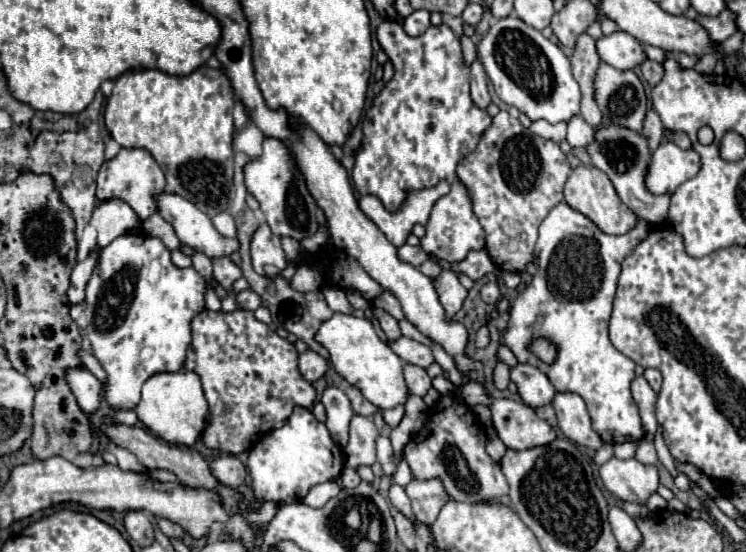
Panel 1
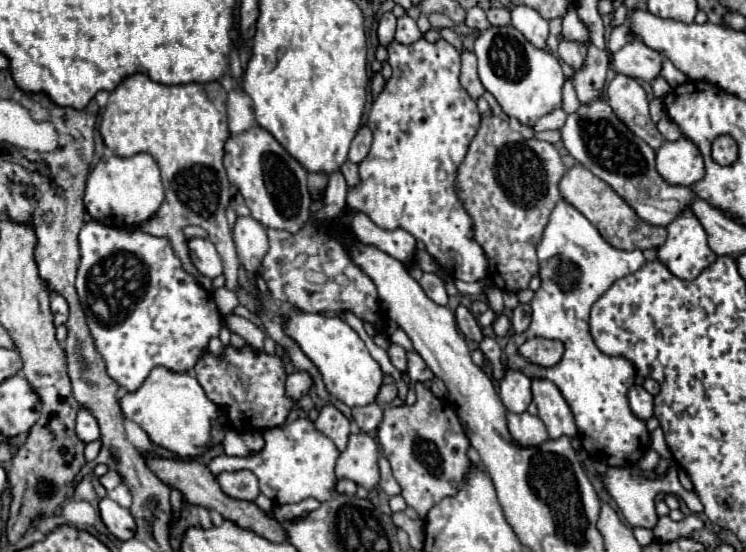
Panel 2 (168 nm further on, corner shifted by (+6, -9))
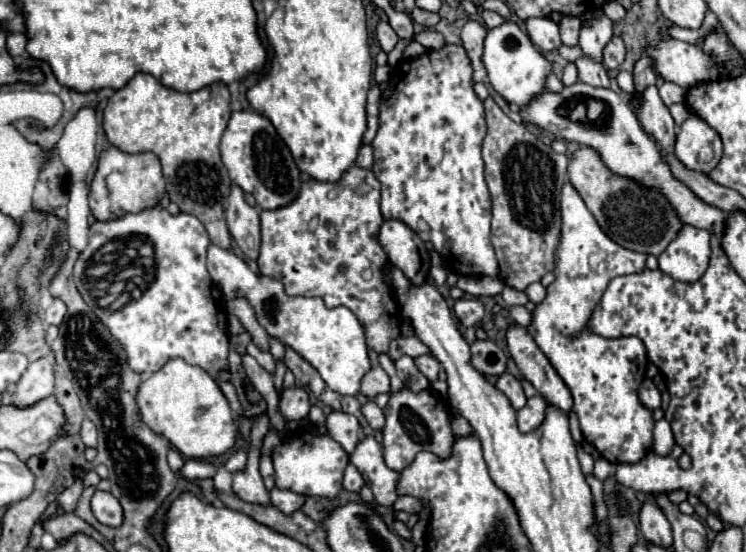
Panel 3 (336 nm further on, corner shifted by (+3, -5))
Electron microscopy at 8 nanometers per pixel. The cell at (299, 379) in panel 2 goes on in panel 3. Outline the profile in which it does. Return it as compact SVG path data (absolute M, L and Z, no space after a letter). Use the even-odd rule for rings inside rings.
M301 387L283 391L279 409L281 409L281 415L283 415L285 421L301 421L301 419L305 419L307 413L309 413L309 407L311 407L309 397Z

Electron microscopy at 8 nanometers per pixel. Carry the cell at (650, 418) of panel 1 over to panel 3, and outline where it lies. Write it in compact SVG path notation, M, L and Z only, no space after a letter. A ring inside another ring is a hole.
M645 379L639 387L639 399L645 407L649 409L659 409L661 407L661 393L659 389L653 385L651 379Z

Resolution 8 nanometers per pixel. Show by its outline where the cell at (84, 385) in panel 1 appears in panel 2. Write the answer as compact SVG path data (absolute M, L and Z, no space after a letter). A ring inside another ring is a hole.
M80 407L80 411L78 411L78 417L76 417L76 435L78 435L84 443L96 441L96 439L100 437L98 421L94 419L92 411L86 409L86 407Z

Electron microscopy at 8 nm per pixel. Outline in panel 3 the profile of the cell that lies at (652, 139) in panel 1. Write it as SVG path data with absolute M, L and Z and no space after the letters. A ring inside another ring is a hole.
M665 81L661 87L659 87L659 95L663 99L665 105L673 105L673 103L681 103L685 99L685 89L677 87L675 83L669 83Z

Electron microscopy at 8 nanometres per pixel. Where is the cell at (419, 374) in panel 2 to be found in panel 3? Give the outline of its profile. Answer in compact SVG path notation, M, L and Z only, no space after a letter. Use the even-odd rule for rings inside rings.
M421 355L415 359L417 369L429 379L429 381L437 381L437 373L439 373L439 361L433 355Z

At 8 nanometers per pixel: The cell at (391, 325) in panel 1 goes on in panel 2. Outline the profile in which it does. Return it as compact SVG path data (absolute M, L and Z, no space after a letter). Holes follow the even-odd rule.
M390 343L390 347L388 347L388 355L390 355L392 365L394 365L398 371L406 371L406 351L404 351L400 345Z

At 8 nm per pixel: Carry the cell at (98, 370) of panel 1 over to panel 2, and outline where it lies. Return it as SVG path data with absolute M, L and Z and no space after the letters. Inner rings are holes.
M156 367L150 371L138 391L124 393L118 403L126 419L138 423L158 447L164 447L178 457L194 458L202 455L208 447L220 444L226 432L226 426L220 417L217 418L217 423L212 423L212 419L218 417L218 407L214 407L214 403L206 399L200 383L190 373L172 373L164 367ZM212 425L211 443L202 450L210 439Z

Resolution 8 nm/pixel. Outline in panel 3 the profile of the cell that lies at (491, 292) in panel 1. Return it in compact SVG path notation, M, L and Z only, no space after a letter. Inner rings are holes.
M467 297L467 299L459 299L455 301L455 307L453 307L453 313L455 317L459 319L459 323L463 327L475 327L483 315L485 315L485 309L483 309L483 303L475 297Z

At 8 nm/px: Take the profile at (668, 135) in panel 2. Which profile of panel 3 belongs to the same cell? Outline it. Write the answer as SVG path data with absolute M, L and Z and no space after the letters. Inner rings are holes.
M675 103L675 105L669 107L669 111L671 111L671 115L673 115L673 119L675 119L677 125L681 125L691 115L691 109L685 103Z

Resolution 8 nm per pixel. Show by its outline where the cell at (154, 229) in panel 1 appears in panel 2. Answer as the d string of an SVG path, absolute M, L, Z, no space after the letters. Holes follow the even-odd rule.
M144 73L126 77L114 91L110 91L108 105L101 115L99 132L108 149L118 157L128 157L128 151L148 151L160 167L166 199L160 209L140 225L152 237L166 237L190 273L206 291L212 289L212 279L200 275L192 265L184 241L184 227L198 225L208 231L208 239L216 245L222 263L226 287L238 287L238 257L232 241L232 231L226 221L226 205L230 205L230 181L224 169L224 145L230 137L226 125L226 91L218 81L162 85Z

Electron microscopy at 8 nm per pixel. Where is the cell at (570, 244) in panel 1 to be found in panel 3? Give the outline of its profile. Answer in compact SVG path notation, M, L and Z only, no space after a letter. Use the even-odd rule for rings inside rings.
M571 183L563 185L561 191L561 215L563 215L563 231L561 231L561 243L557 247L557 263L555 263L555 283L547 287L547 297L537 305L533 311L533 323L527 327L533 335L535 343L541 347L541 351L549 357L561 379L567 383L567 387L573 393L573 409L579 415L579 425L585 435L585 439L611 463L637 463L641 461L649 451L653 443L653 411L649 411L637 395L637 389L647 373L647 349L639 337L619 337L619 339L607 339L601 335L595 335L587 331L587 321L591 319L593 309L601 301L607 285L611 279L619 275L631 275L641 273L645 269L645 255L629 251L615 241L611 241L601 227L597 225L591 211L585 207L579 193L573 189ZM591 253L605 253L605 259L591 269L589 255Z

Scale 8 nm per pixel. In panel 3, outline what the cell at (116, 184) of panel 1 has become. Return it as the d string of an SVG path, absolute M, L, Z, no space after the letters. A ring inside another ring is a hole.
M117 147L103 149L99 155L99 165L89 187L89 209L97 221L117 219L129 211L143 211L159 203L165 193L165 181L161 175L161 163L153 153L123 153Z

